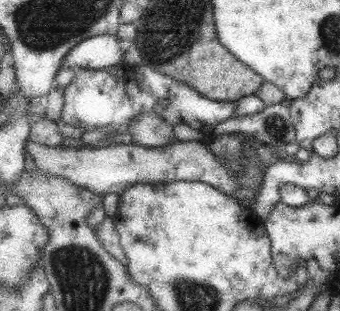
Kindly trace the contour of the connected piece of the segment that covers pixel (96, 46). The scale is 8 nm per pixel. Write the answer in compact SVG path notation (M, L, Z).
M93 35L71 47L62 67L102 70L122 63L122 56L123 51L115 35Z

